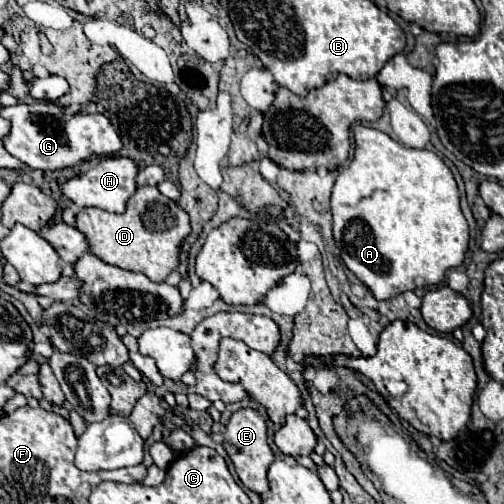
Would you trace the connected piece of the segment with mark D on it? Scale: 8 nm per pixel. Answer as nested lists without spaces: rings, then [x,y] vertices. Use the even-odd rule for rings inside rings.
[[[139,187],[127,201],[125,213],[109,213],[97,207],[85,207],[75,215],[75,227],[85,235],[89,249],[101,261],[143,273],[155,283],[177,267],[179,245],[189,235],[189,215],[169,197],[161,195],[157,187]]]

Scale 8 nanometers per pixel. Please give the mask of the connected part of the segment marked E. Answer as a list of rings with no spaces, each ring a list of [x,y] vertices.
[[[239,409],[231,415],[231,419],[225,425],[225,433],[223,433],[223,447],[229,455],[229,459],[235,465],[235,471],[241,479],[241,483],[245,487],[249,487],[251,491],[263,495],[269,491],[269,483],[267,483],[267,469],[271,465],[273,451],[267,445],[267,425],[265,419],[255,411],[255,409]]]

